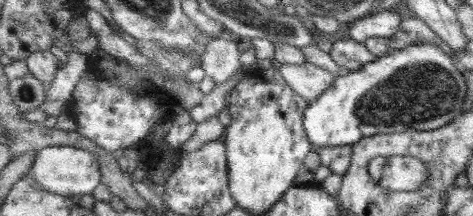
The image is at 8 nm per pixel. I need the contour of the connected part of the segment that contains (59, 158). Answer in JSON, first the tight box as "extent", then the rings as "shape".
{"extent":[34,146,103,198],"shape":[[[54,146],[41,150],[35,158],[34,175],[48,191],[58,195],[77,198],[82,195],[92,195],[100,183],[103,183],[103,173],[97,157],[84,148]]]}

